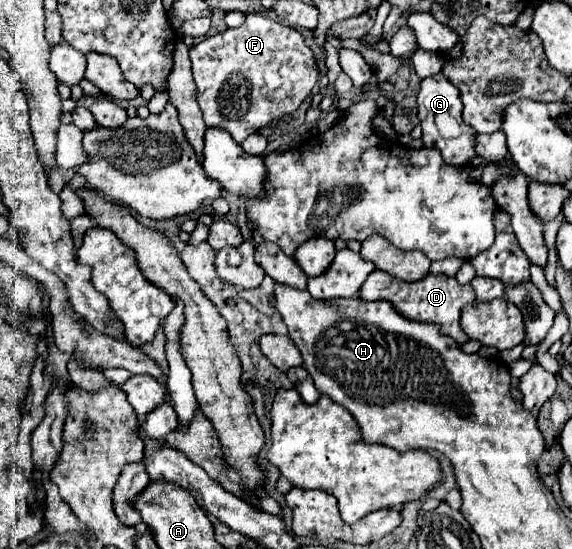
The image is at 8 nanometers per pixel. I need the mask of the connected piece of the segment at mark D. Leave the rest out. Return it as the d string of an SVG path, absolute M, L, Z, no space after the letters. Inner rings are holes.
M374 271L362 285L360 297L366 301L390 301L392 307L402 315L408 317L410 321L418 323L434 323L440 325L440 333L452 337L456 343L466 343L468 337L460 329L460 311L464 305L472 305L476 301L472 285L460 285L454 277L444 277L444 275L432 275L428 273L424 279L406 283L400 279L394 279L382 271Z

